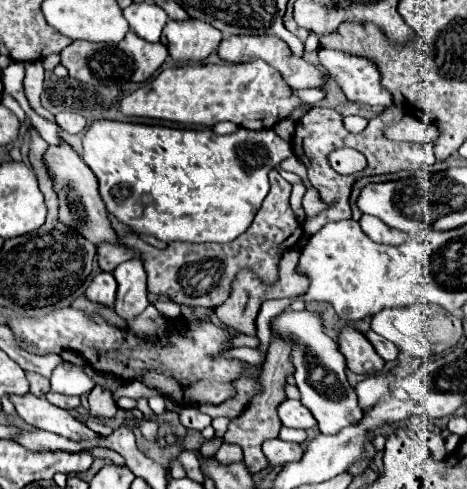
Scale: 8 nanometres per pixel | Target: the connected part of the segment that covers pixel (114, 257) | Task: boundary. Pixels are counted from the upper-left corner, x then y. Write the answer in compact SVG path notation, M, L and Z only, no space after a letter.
M274 168L270 172L270 192L262 202L254 222L250 228L236 238L230 246L220 244L188 244L188 242L172 242L166 250L158 250L146 242L142 242L136 234L120 236L126 248L102 244L98 248L98 264L104 272L112 272L124 260L130 260L134 252L144 252L144 268L148 272L148 290L158 296L168 296L176 304L182 306L204 306L216 308L220 306L232 292L232 282L236 274L244 268L252 270L264 284L276 284L278 280L278 262L284 250L296 246L298 238L302 238L302 226L298 224L292 208L290 208L290 190L292 186L280 176Z

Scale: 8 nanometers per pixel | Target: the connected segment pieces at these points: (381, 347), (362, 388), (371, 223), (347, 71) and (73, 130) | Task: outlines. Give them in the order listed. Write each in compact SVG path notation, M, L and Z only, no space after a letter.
M374 330L366 332L366 338L370 340L370 344L374 346L374 350L384 358L384 360L396 360L398 358L398 350L394 348L392 342L388 342L386 338L382 338L380 334L376 334Z
M390 372L386 376L372 376L372 378L366 378L366 380L358 382L358 386L355 386L355 391L360 408L368 410L374 404L378 404L378 400L388 392L390 382L394 382L394 380L396 380L396 376Z
M362 214L360 226L368 234L368 238L378 242L378 244L398 246L398 244L404 244L406 238L408 238L408 234L404 234L400 230L392 230L380 218L374 218L374 216L368 216L368 214Z
M326 48L318 50L318 58L350 102L382 108L392 106L392 96L380 86L380 72L370 60Z
M58 114L56 122L68 134L80 134L86 128L86 118L82 114Z

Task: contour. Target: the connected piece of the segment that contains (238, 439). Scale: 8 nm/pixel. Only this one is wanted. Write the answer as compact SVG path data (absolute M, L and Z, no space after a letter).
M278 336L272 338L272 344L268 348L268 354L266 354L266 362L262 366L262 372L258 376L258 384L260 384L260 392L248 402L248 408L244 408L244 412L236 418L236 420L230 420L228 424L228 430L224 434L224 440L226 442L232 442L232 444L240 444L242 450L244 450L244 460L246 460L246 466L250 468L250 472L258 472L262 470L268 460L266 456L262 454L260 446L264 440L268 438L276 438L278 436L278 430L282 426L278 414L276 414L276 406L286 398L284 396L284 384L286 384L286 374L292 374L292 366L290 366L290 346L288 342L280 340Z

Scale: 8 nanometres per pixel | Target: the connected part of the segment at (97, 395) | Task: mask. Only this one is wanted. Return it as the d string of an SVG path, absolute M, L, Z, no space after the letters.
M95 386L88 395L89 411L92 416L112 418L118 410L111 392L103 386Z

